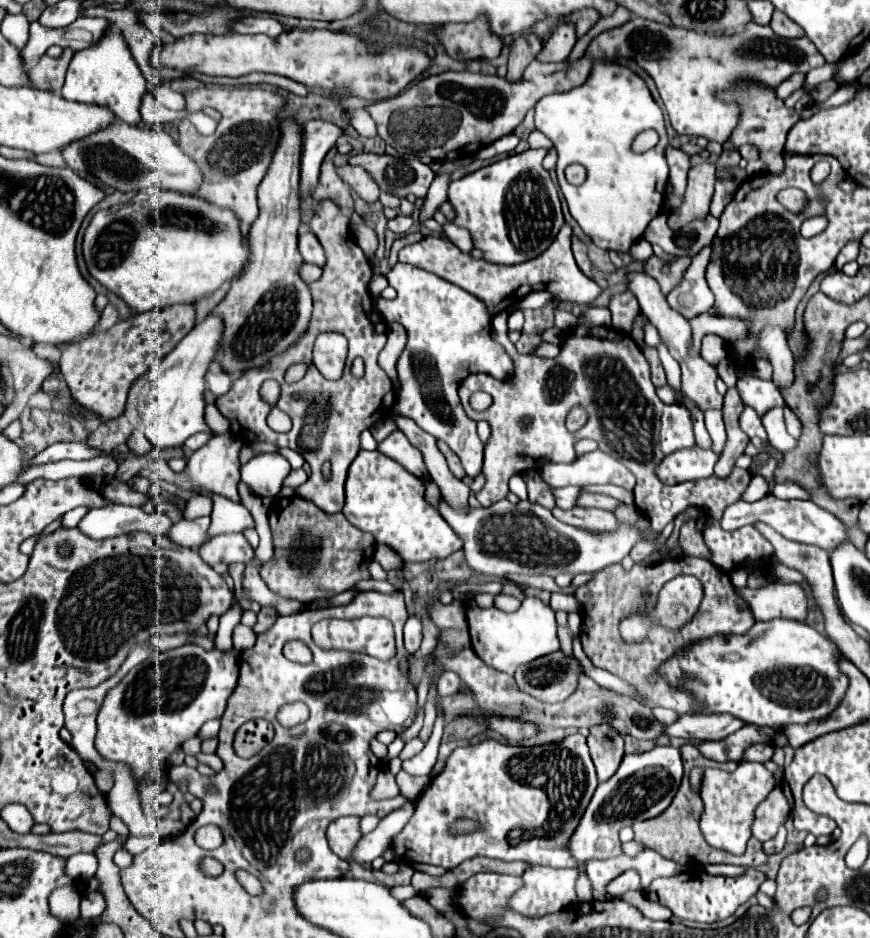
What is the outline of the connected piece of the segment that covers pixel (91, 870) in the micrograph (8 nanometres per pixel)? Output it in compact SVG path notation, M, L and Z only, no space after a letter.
M75 854L65 862L65 874L79 882L79 880L87 880L89 876L93 876L97 870L97 856L95 854Z

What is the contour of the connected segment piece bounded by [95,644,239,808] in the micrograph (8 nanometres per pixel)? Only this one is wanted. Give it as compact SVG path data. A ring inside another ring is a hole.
M189 644L149 656L145 662L131 668L127 676L107 692L97 716L95 750L109 762L123 762L129 766L143 808L153 808L157 792L165 788L161 772L167 772L169 756L185 740L197 736L207 720L223 716L237 680L237 650L221 652L217 646L205 650ZM153 768L157 780L145 780Z

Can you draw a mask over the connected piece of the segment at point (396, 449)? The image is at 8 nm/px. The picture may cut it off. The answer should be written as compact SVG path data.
M393 430L381 444L379 450L387 456L391 456L393 460L397 460L407 472L411 472L413 476L417 476L425 486L433 482L431 474L425 468L423 462L423 454L407 440L407 436L401 430Z

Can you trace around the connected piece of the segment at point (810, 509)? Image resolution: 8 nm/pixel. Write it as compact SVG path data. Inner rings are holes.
M771 494L753 502L753 504L735 502L735 504L727 506L721 520L719 520L719 526L723 530L737 530L737 528L753 524L757 520L769 524L771 528L775 528L779 534L783 534L789 540L803 542L803 544L813 544L813 546L819 546L827 552L833 552L839 546L839 542L843 542L847 538L845 526L831 512L825 512L823 508L813 504L811 500L779 500Z

